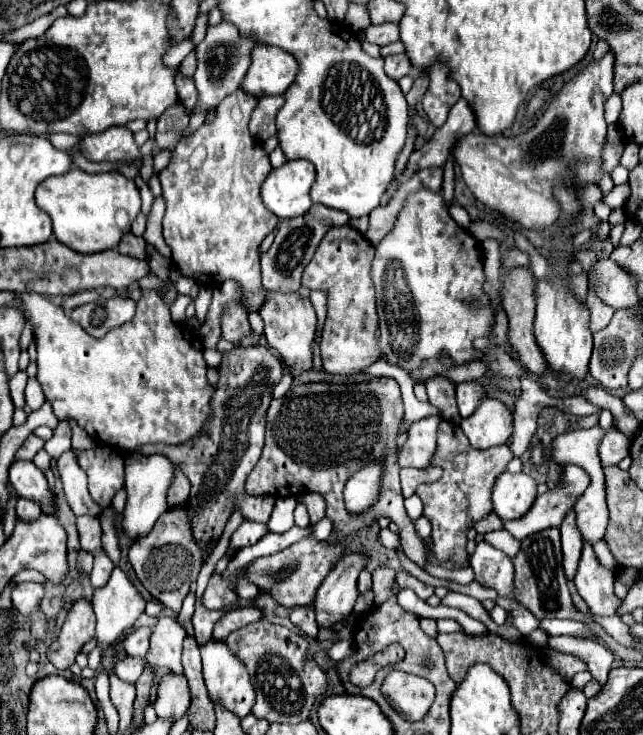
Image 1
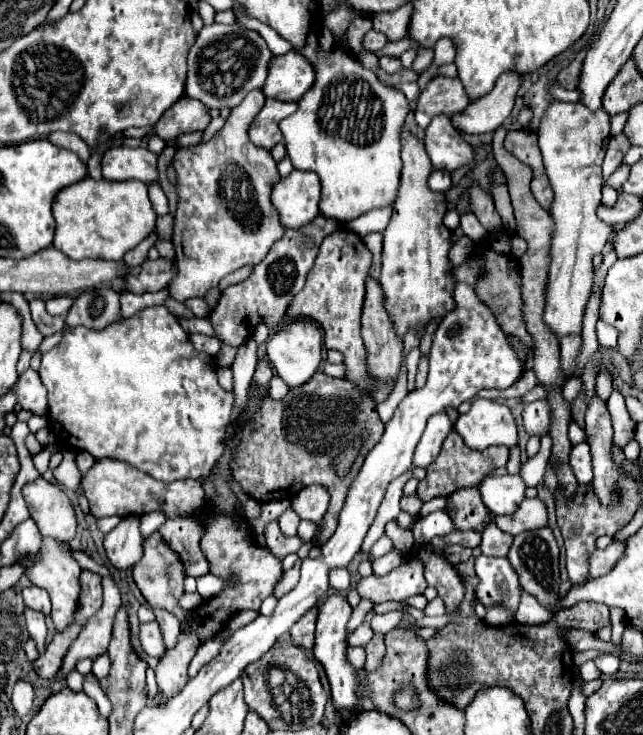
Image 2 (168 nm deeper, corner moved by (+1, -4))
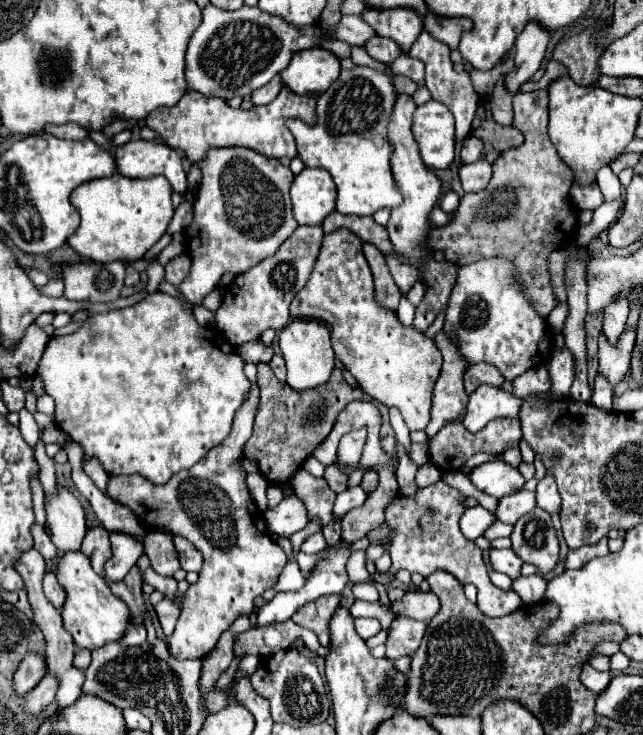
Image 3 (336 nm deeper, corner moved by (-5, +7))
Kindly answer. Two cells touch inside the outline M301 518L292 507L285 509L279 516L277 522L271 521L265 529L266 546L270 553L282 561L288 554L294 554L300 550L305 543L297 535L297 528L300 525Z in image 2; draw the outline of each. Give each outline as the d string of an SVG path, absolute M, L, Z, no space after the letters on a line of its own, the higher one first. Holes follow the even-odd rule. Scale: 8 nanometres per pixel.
M289 507L279 516L279 520L276 523L285 537L291 537L297 535L297 528L300 522L301 518L298 517L297 512L294 512L294 509Z
M271 521L271 523L267 524L265 536L268 550L270 550L270 553L279 561L282 561L288 554L298 552L305 543L298 535L285 537L275 521Z

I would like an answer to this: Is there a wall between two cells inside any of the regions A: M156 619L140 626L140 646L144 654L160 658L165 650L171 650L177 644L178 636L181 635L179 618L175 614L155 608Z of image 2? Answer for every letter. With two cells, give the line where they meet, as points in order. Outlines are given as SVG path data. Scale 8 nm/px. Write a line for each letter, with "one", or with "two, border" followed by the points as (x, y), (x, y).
A: two, border (156, 619), (161, 634), (165, 649)

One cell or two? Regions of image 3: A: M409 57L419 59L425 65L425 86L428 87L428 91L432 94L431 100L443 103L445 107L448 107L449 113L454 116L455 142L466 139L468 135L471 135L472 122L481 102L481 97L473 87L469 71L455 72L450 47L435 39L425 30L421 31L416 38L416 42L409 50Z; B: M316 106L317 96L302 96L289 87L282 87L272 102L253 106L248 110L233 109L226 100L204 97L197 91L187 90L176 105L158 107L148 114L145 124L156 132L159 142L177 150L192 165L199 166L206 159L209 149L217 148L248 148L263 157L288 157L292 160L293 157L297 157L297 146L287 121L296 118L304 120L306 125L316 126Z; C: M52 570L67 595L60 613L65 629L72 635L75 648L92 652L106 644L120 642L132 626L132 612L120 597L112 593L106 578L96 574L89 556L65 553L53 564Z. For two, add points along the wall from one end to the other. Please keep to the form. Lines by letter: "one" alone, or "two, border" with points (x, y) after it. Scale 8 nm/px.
A: one
B: one
C: one

